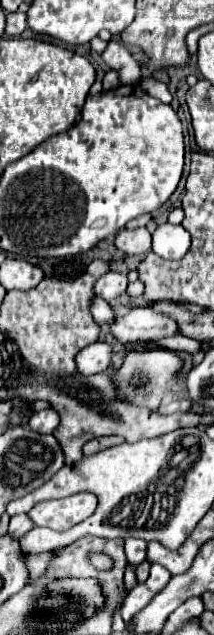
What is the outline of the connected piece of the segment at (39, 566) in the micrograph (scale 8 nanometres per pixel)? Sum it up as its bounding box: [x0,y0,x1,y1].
[25,553,53,579]

